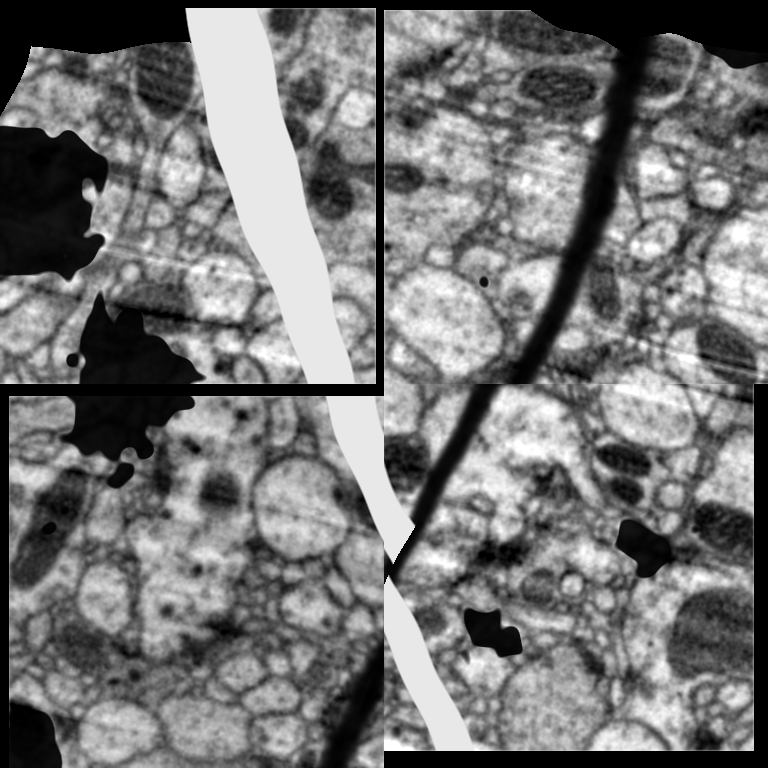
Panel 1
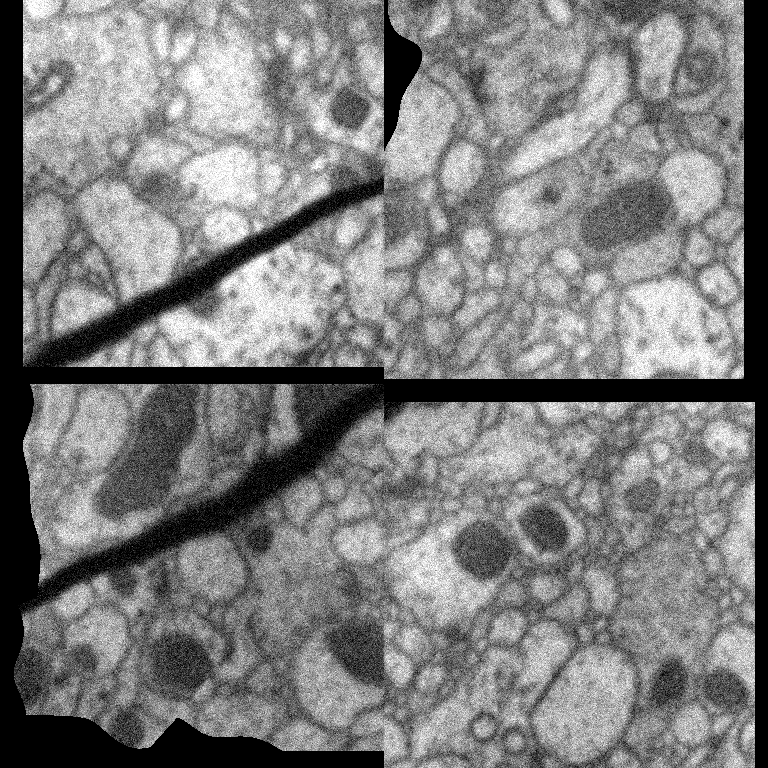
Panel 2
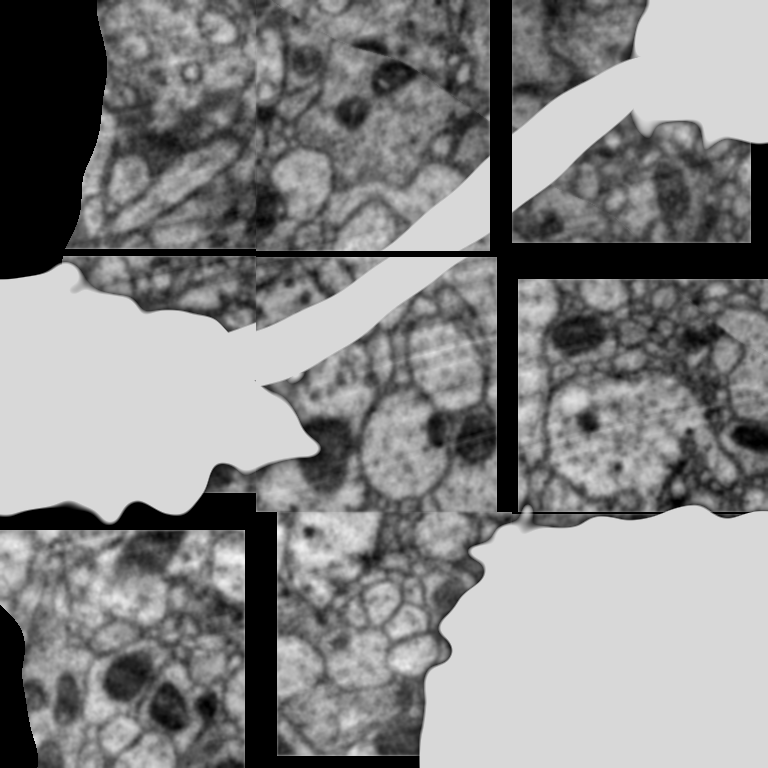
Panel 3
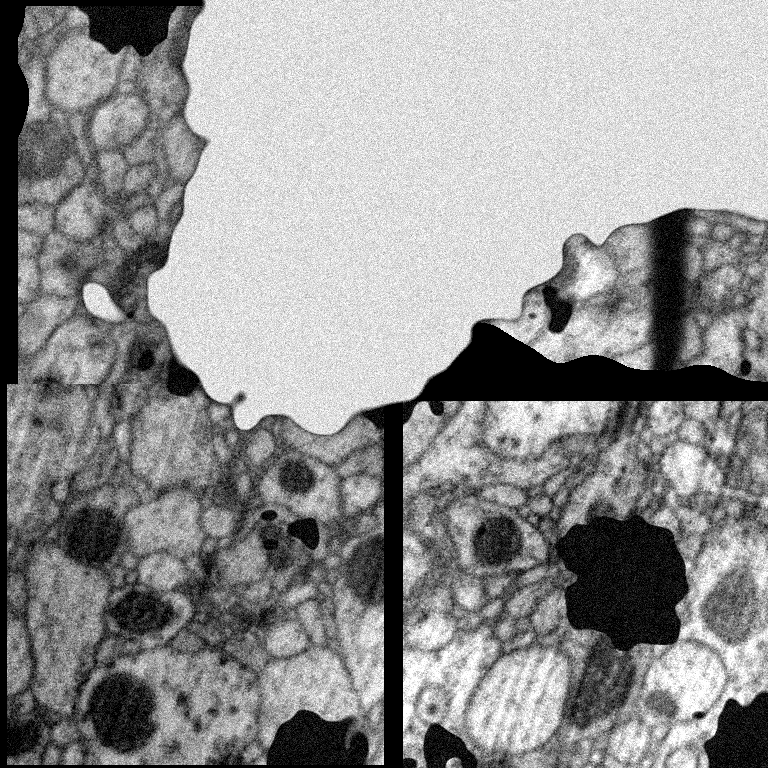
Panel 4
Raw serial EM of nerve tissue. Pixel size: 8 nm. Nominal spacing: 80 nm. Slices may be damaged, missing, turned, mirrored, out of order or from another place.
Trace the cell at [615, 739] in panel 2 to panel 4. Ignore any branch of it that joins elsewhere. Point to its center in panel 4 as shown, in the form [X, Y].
[520, 705]

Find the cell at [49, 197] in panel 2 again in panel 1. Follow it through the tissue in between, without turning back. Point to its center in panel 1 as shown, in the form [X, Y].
[285, 348]

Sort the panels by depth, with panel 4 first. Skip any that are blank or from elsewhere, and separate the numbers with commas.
4, 2, 3, 1

